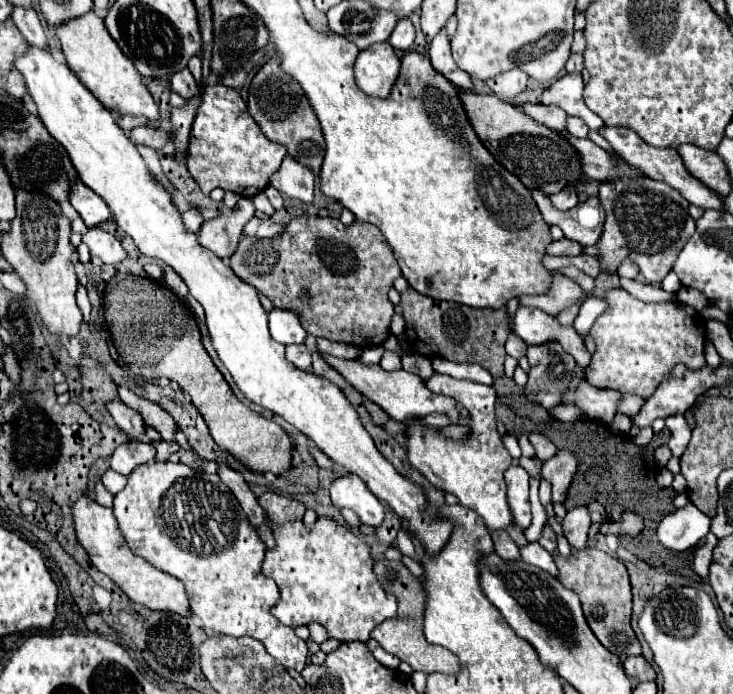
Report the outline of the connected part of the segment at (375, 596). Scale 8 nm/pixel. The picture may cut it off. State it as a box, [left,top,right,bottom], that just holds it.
[219,464,397,642]

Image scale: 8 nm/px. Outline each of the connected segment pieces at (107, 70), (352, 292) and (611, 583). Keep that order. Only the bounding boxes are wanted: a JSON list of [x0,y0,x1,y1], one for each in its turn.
[[55,10,159,120],[231,216,401,350],[553,546,641,656]]

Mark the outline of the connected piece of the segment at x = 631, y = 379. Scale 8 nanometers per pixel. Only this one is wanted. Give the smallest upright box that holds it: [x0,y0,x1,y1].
[585,288,705,396]

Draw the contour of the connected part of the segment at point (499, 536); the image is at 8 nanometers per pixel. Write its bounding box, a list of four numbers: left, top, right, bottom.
[491,530,519,560]

